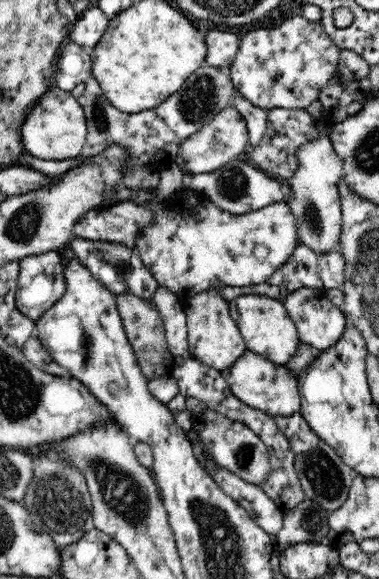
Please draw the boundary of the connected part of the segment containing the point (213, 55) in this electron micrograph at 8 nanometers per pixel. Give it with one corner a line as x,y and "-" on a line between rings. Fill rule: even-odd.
209,31
207,33
207,47
205,63
213,67
223,67
226,69
237,55
241,40
235,34
224,31

